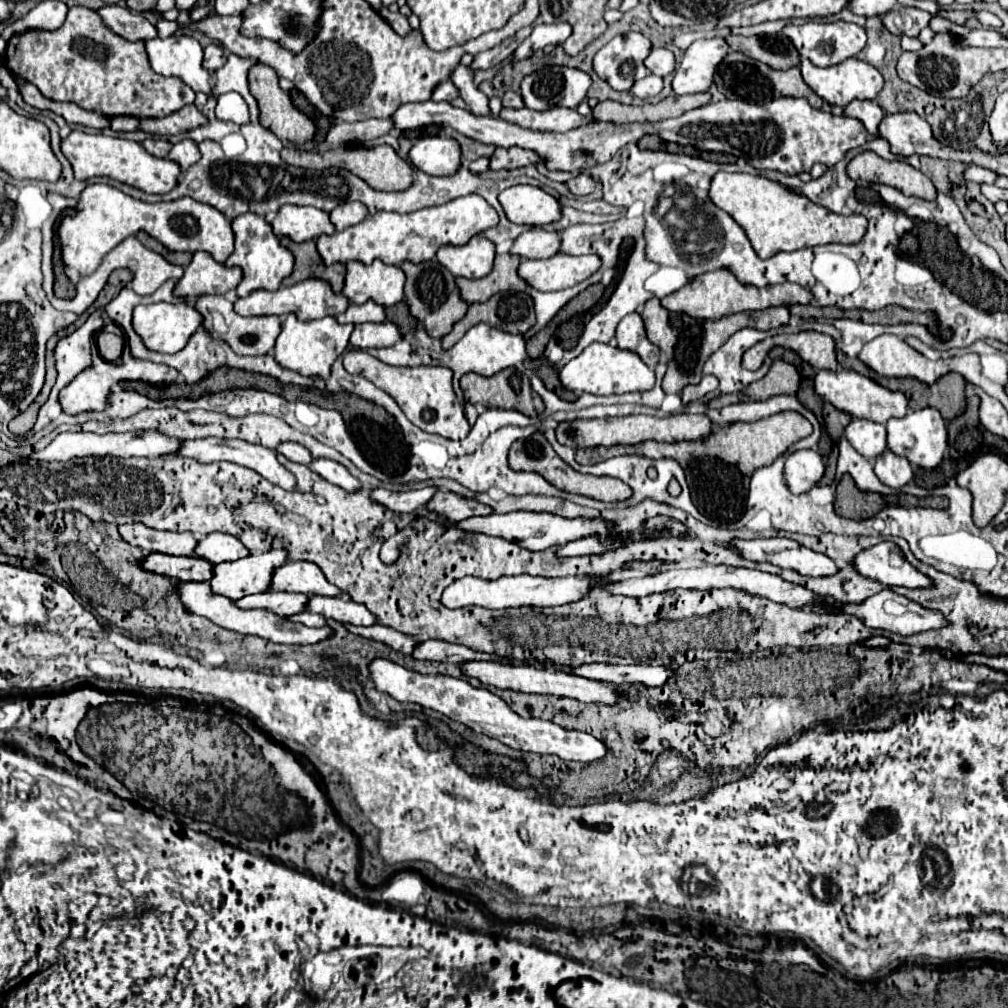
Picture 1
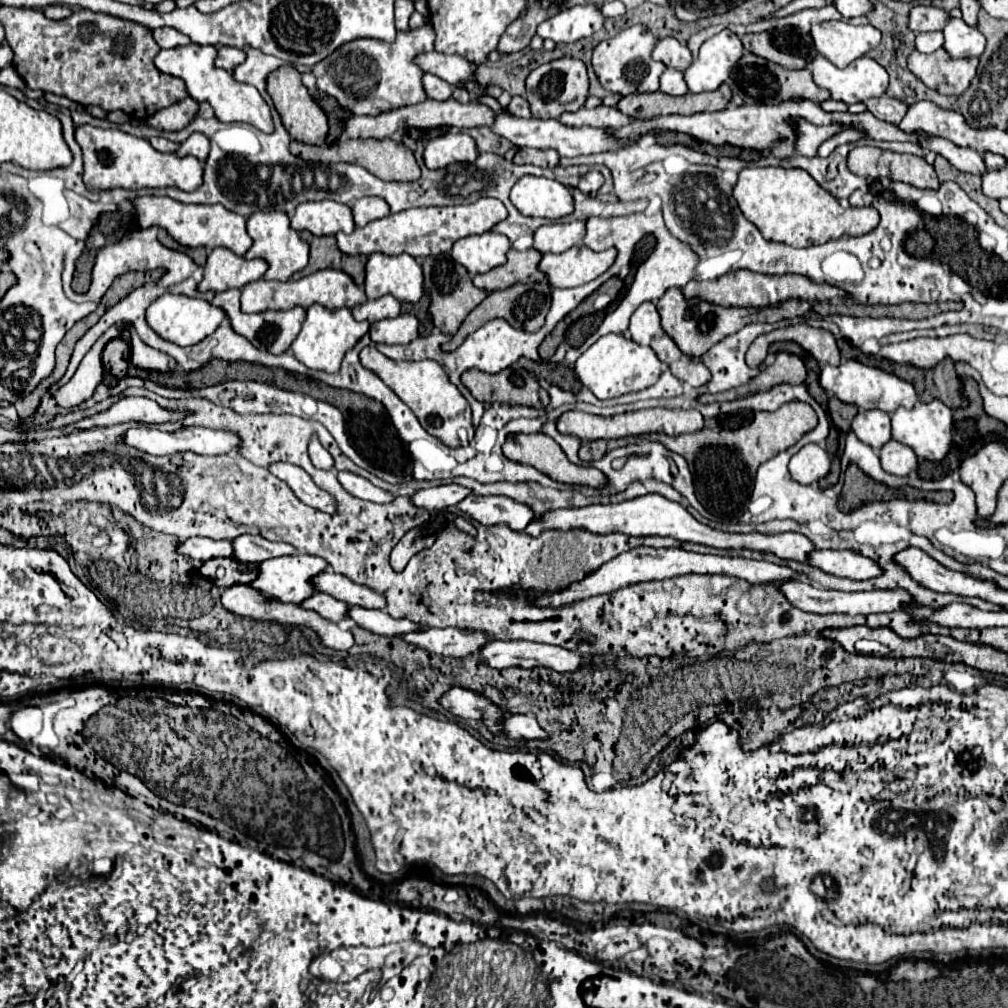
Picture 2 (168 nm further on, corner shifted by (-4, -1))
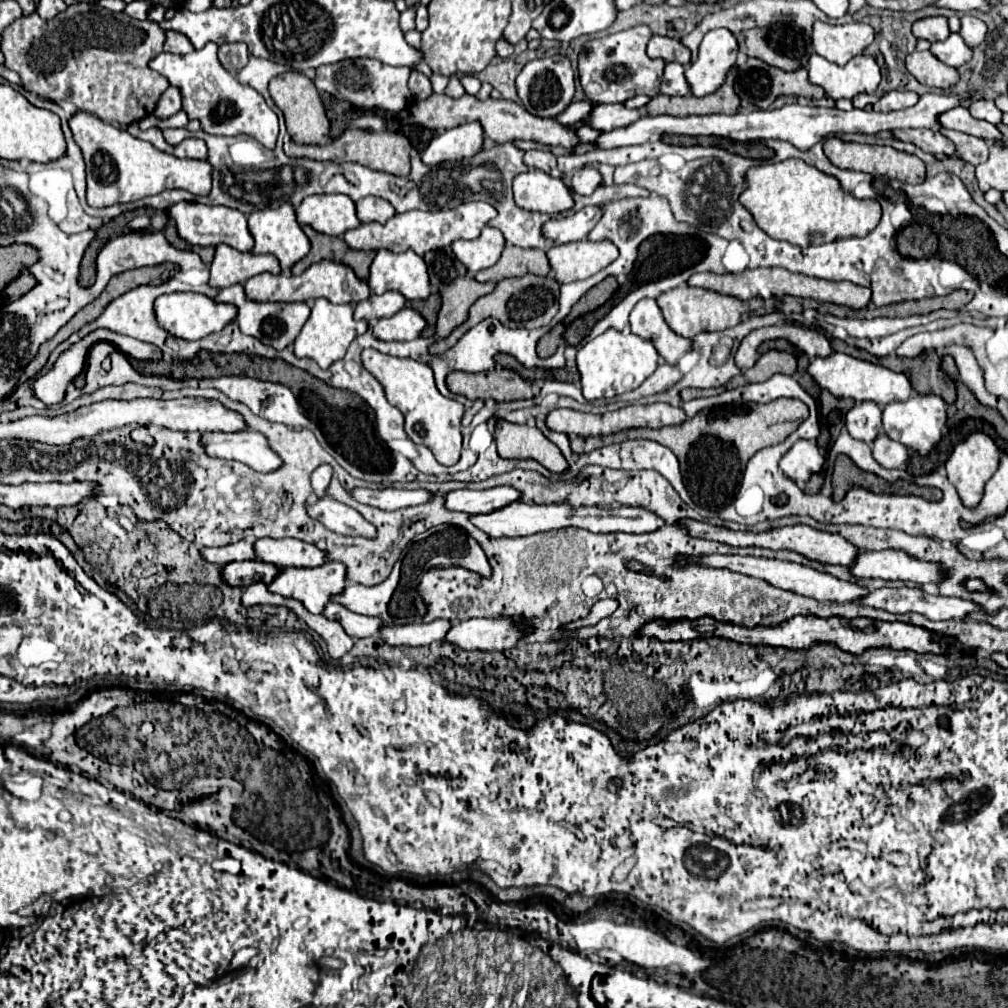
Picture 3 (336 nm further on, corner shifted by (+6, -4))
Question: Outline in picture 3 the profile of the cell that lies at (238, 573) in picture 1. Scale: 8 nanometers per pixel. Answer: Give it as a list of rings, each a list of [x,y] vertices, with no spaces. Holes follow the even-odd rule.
[[[327,561],[319,567],[279,569],[275,579],[267,585],[271,593],[291,597],[303,603],[309,613],[319,615],[333,593],[345,587],[345,565]]]

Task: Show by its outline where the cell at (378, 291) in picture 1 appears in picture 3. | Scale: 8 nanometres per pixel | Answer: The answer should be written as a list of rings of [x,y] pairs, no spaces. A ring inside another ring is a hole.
[[[377,251],[367,283],[375,295],[383,295],[385,291],[399,291],[407,301],[429,297],[429,275],[425,261],[413,251]]]

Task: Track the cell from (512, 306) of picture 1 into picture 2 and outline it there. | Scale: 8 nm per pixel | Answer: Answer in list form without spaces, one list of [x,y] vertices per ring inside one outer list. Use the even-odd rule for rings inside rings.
[[[517,282],[515,286],[509,286],[505,290],[495,290],[491,292],[475,310],[469,312],[469,316],[463,320],[461,328],[451,336],[451,340],[447,340],[443,344],[443,350],[445,352],[451,352],[455,348],[461,346],[461,342],[471,334],[475,332],[477,328],[481,328],[485,322],[493,320],[493,318],[505,318],[513,328],[523,328],[527,332],[537,332],[543,322],[545,322],[545,316],[549,312],[549,306],[551,306],[551,284],[549,282],[533,282],[533,284],[521,284]]]

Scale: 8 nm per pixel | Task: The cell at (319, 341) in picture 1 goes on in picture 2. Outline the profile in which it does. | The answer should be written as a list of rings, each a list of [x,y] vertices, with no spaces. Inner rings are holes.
[[[313,304],[311,308],[307,308],[303,330],[291,344],[291,350],[295,352],[295,358],[309,368],[323,370],[323,372],[337,372],[345,352],[351,350],[357,344],[357,340],[365,336],[367,332],[369,332],[369,322],[357,322],[349,308],[329,310],[321,304]]]

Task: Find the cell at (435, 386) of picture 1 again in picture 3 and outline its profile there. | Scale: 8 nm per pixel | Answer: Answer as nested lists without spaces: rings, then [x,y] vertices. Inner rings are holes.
[[[365,349],[361,353],[361,361],[363,367],[383,385],[387,401],[405,415],[405,433],[413,439],[413,443],[429,447],[441,465],[457,463],[461,455],[463,405],[437,391],[431,367],[413,359],[383,355],[375,349]]]

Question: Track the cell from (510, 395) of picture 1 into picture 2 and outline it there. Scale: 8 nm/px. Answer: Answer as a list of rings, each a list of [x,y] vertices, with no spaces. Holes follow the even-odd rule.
[[[509,366],[499,374],[465,370],[461,374],[461,382],[479,402],[523,404],[536,409],[544,409],[550,402],[548,393],[540,387],[537,378],[521,366]]]

